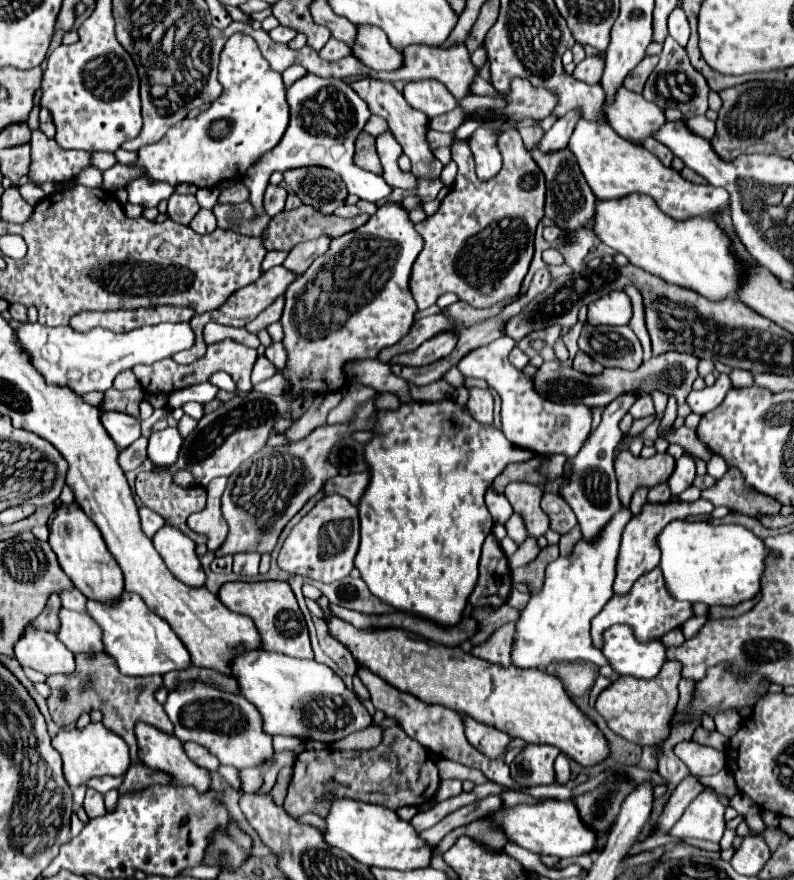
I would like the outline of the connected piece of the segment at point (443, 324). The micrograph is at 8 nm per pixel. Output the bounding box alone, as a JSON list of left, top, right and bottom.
[377,314,457,362]

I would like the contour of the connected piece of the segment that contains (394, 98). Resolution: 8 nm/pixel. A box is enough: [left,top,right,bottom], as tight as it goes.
[351,78,443,180]

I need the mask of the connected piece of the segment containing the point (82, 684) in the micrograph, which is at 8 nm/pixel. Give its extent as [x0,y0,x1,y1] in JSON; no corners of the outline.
[47,654,173,764]

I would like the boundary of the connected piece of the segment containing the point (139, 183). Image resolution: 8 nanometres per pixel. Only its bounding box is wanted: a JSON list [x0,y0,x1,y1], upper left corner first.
[127,178,173,208]

